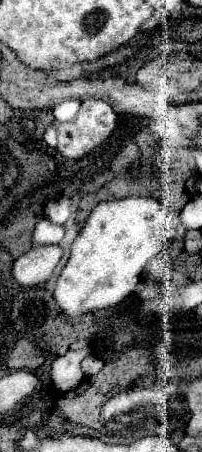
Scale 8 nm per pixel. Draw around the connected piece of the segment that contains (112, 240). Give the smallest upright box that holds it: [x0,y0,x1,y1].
[53,197,179,319]

